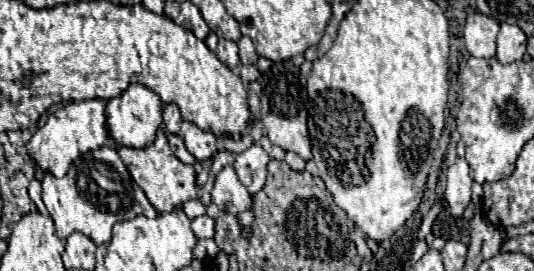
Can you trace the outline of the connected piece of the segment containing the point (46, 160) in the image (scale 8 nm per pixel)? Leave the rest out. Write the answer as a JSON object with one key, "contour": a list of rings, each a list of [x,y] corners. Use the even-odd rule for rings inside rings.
{"contour":[[[86,99],[72,101],[60,107],[44,127],[40,127],[28,143],[28,153],[36,161],[38,167],[50,171],[54,177],[64,177],[72,161],[88,151],[100,149],[110,139],[110,131],[106,125],[106,101],[104,99]]]}

